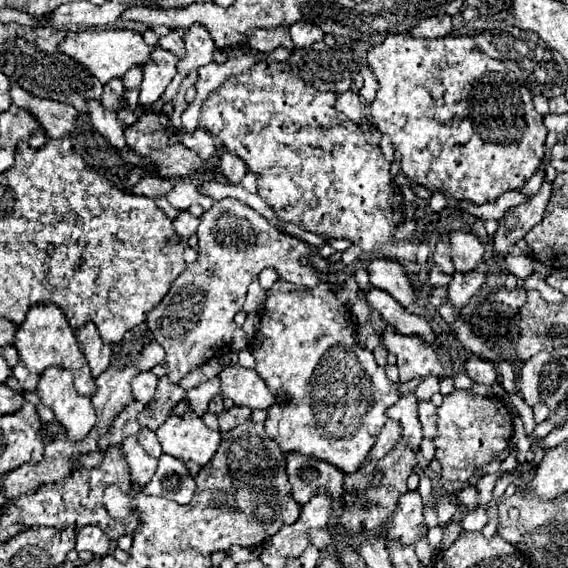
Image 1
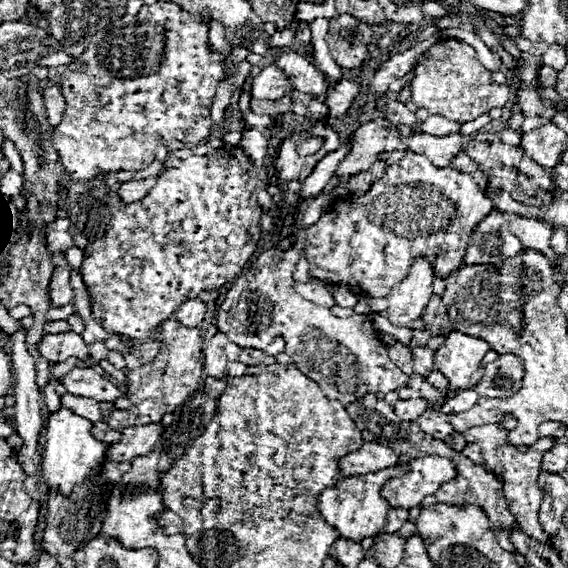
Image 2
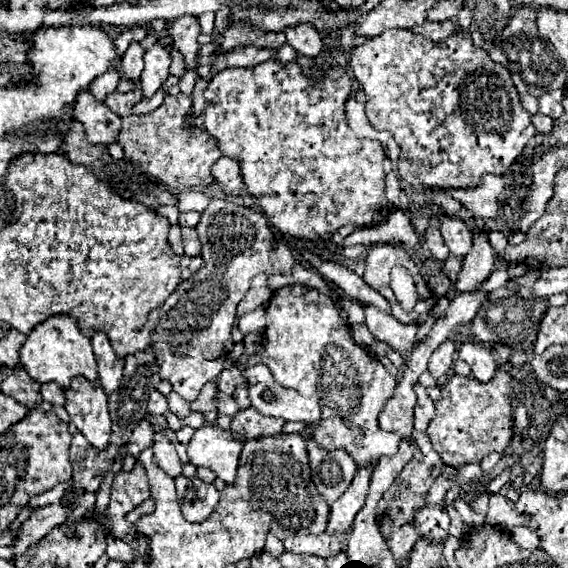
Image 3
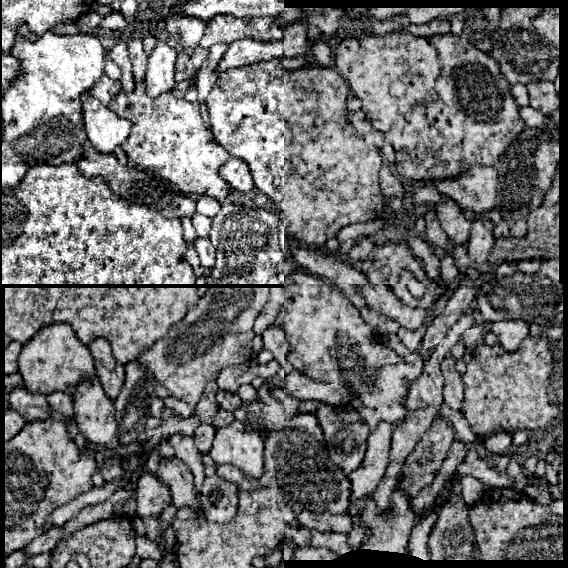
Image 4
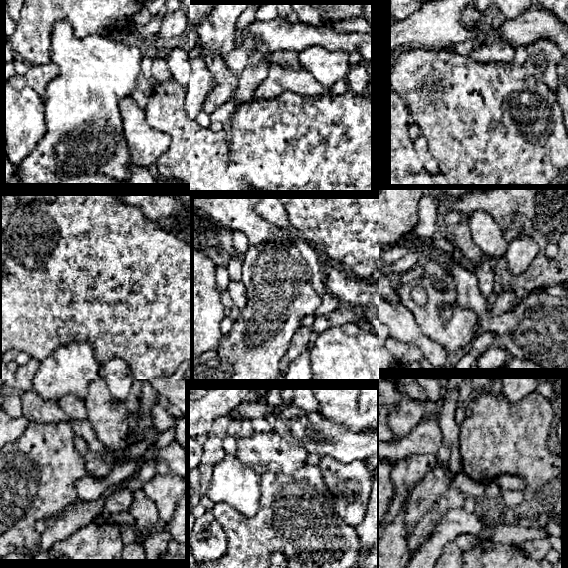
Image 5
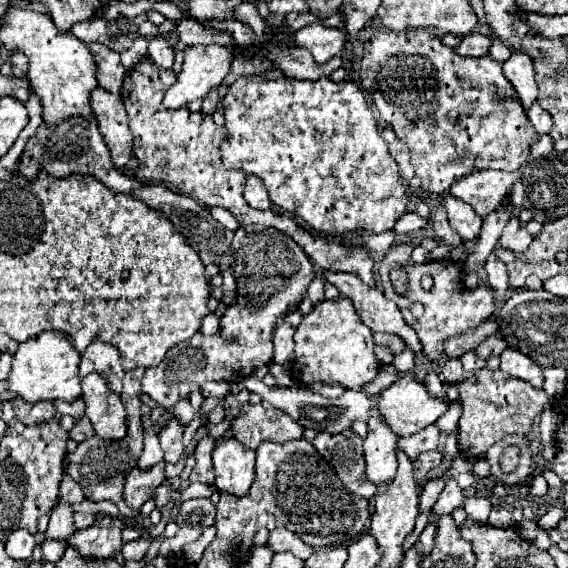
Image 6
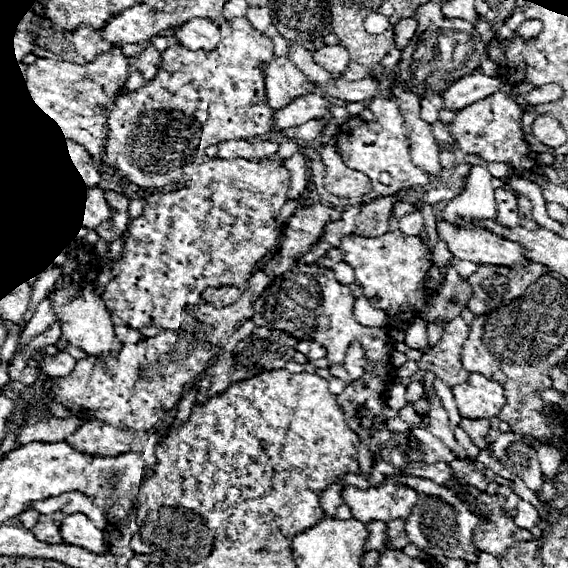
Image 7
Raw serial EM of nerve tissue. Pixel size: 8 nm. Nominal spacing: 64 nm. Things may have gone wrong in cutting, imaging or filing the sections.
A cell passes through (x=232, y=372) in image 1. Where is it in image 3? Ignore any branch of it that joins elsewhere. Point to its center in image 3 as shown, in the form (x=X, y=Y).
(x=274, y=396)

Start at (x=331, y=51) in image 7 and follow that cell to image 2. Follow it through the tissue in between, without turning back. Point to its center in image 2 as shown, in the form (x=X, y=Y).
(x=306, y=75)

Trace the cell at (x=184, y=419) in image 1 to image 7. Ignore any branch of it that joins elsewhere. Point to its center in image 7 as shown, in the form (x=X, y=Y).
(x=479, y=396)

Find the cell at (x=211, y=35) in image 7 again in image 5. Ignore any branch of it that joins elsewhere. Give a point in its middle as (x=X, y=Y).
(x=544, y=55)

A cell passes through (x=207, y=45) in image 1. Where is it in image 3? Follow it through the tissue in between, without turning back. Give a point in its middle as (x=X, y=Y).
(x=185, y=30)

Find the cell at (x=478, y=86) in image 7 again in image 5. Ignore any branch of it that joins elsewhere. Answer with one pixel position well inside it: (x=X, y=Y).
(x=516, y=384)

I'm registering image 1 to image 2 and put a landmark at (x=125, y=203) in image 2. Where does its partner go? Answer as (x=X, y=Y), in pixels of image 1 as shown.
(x=341, y=101)

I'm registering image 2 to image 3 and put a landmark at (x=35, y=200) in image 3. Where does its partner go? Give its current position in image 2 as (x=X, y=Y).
(x=210, y=506)

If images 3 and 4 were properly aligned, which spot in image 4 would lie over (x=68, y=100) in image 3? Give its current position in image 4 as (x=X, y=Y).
(x=73, y=111)

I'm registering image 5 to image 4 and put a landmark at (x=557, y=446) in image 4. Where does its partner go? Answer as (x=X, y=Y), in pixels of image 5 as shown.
(x=553, y=503)

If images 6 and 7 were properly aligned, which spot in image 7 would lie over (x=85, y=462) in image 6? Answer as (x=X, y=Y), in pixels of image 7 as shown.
(x=430, y=540)

